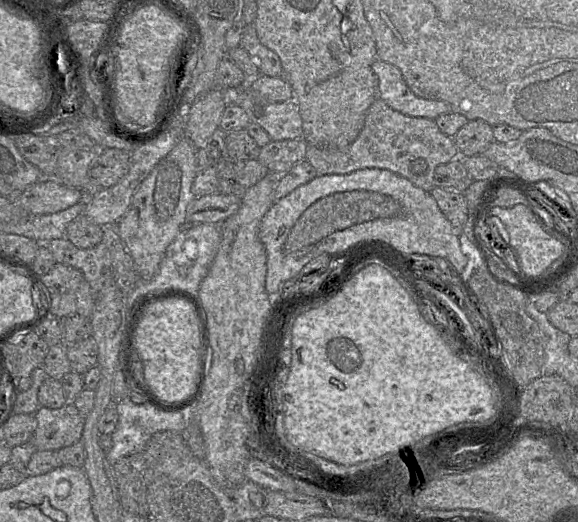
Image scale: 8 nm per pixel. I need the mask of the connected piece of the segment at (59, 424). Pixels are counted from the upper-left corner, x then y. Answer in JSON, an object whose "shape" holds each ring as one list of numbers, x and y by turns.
{"shape":[[72,402,57,409,39,407,34,415,36,429,31,441,36,450,58,451,81,441,85,416]]}

